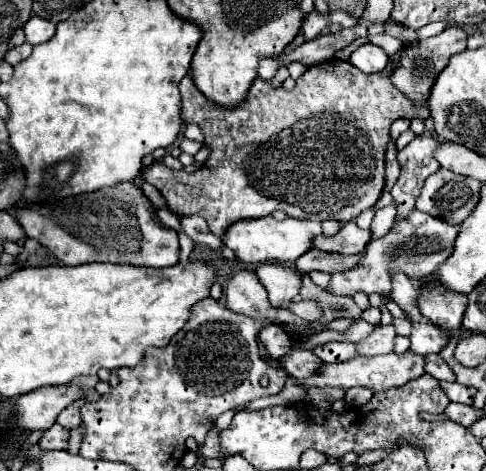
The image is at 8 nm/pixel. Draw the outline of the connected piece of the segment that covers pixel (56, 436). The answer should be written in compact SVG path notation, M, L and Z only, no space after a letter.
M59 423L49 427L39 441L39 445L47 451L51 451L51 449L63 451L63 449L67 449L67 443L69 443L69 431L65 427L59 427Z

